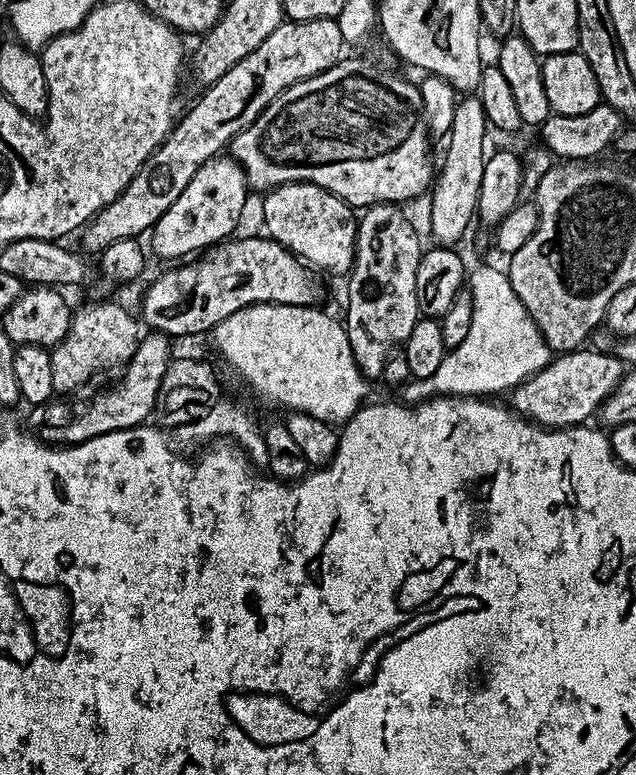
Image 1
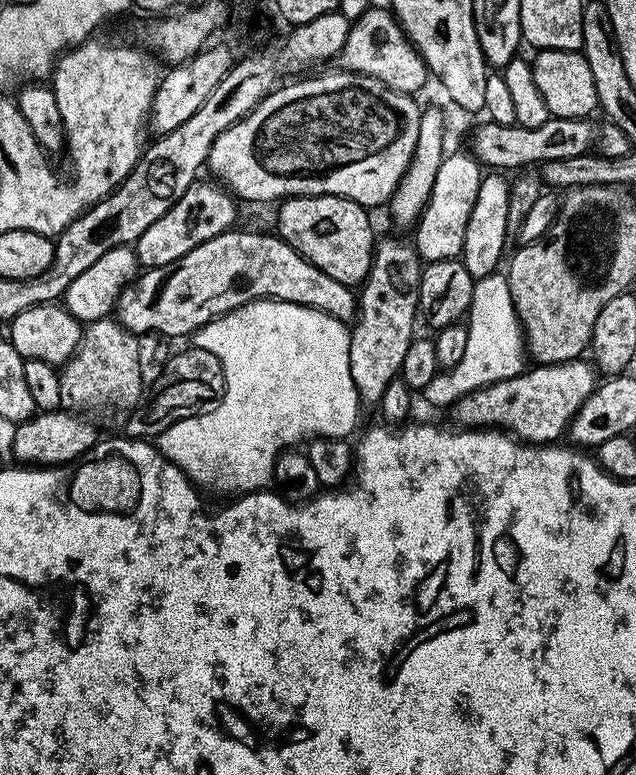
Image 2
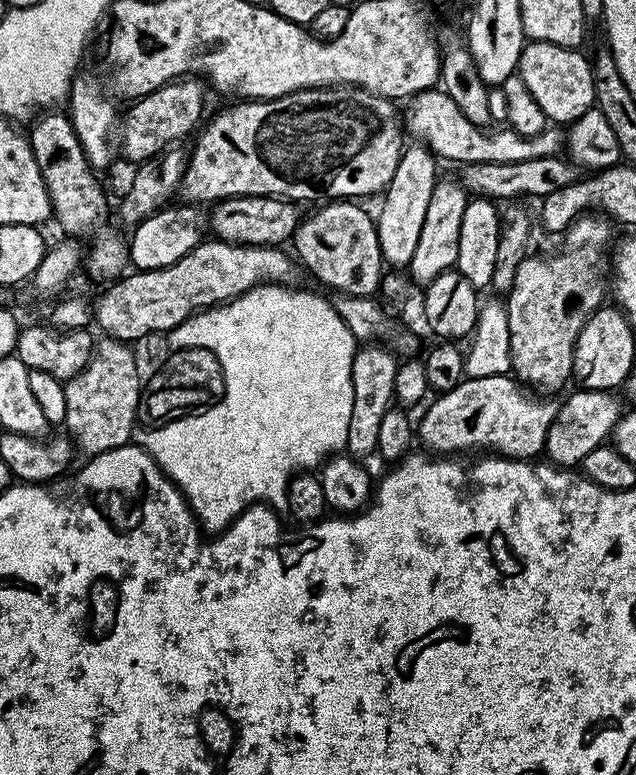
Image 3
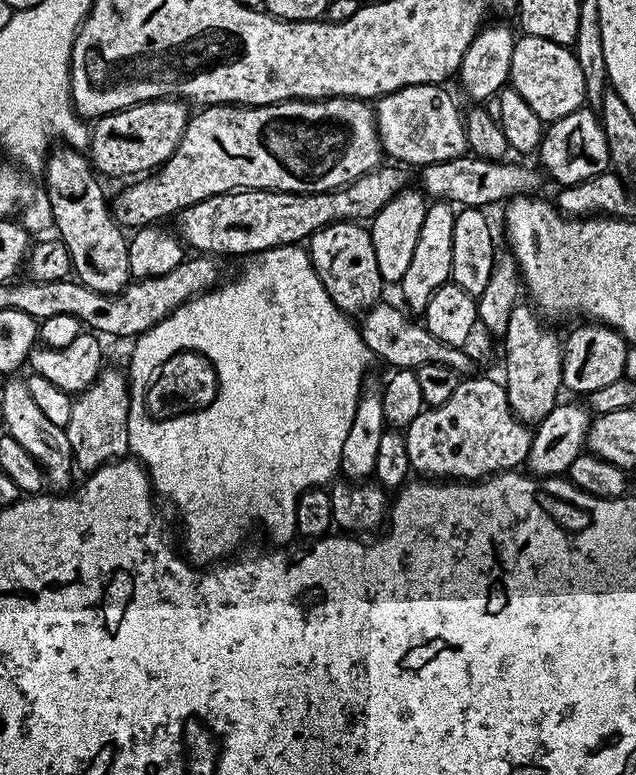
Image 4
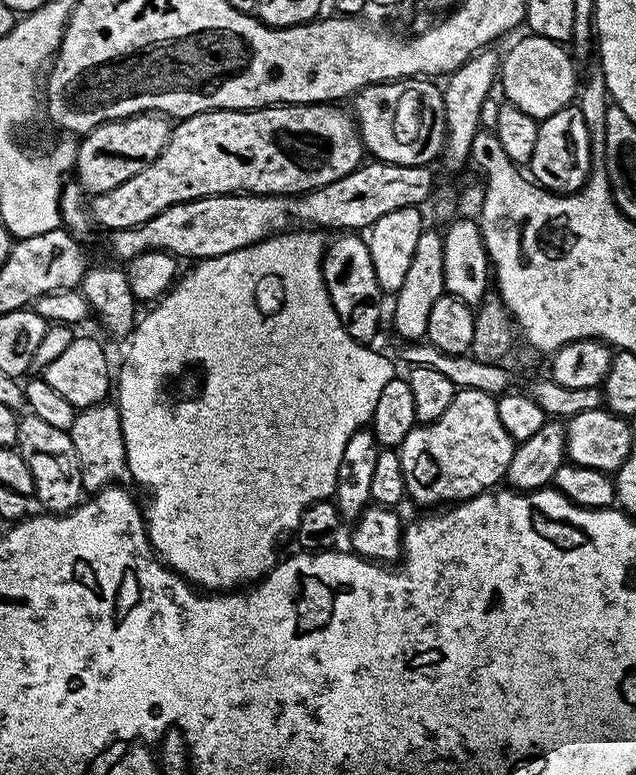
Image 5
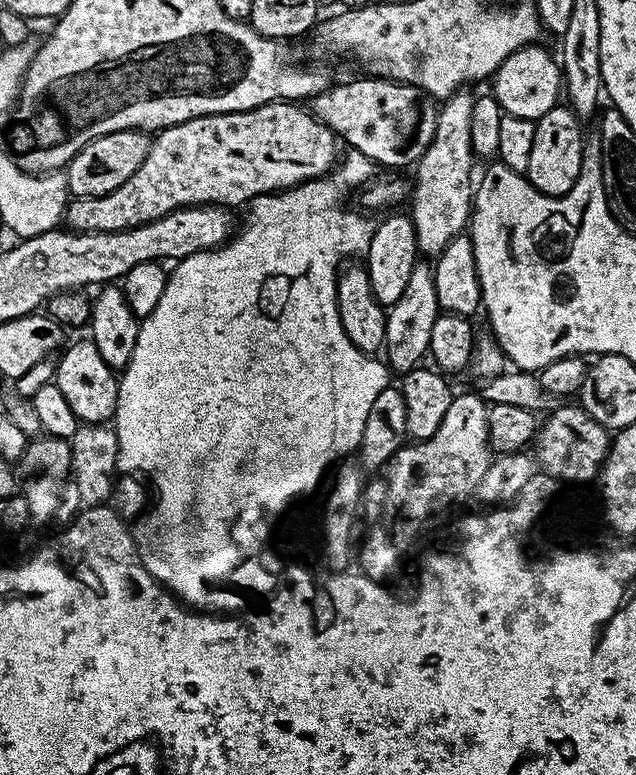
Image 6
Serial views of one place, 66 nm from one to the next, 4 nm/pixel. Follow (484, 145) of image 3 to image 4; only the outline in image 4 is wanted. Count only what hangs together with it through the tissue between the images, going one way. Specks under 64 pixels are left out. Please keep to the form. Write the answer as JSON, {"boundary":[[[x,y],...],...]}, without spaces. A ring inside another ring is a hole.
{"boundary":[[[439,84],[406,86],[375,101],[380,147],[396,159],[393,161],[404,166],[423,166],[453,160],[469,151],[468,135],[464,129],[465,117],[456,109],[456,104],[446,89]]]}

